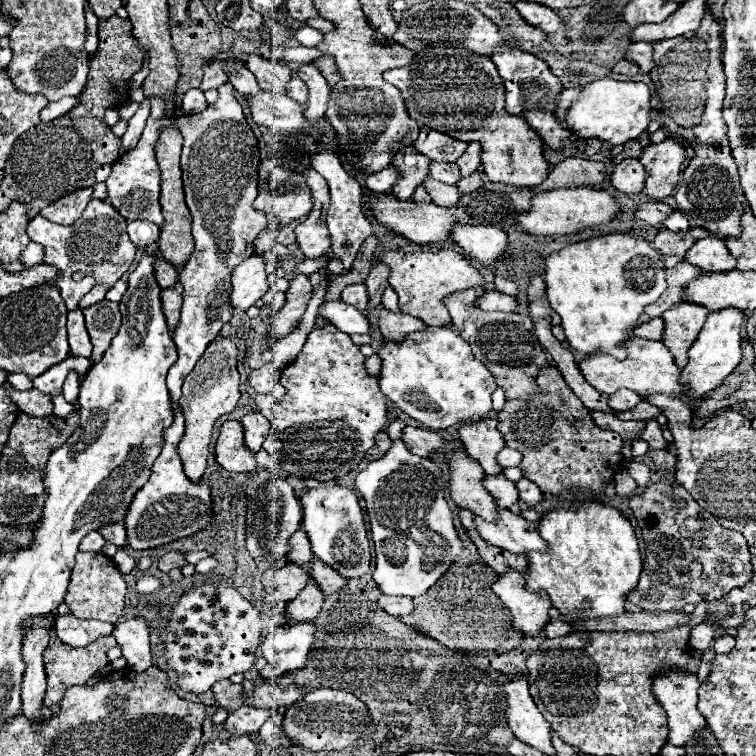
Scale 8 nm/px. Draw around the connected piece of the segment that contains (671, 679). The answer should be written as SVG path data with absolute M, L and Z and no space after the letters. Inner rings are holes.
M692 650L692 660L690 660L690 670L678 670L678 668L670 668L668 672L664 670L656 680L654 680L654 696L658 698L658 702L664 706L666 714L668 714L668 728L670 728L670 742L674 746L686 746L686 744L700 744L700 736L708 730L706 728L706 720L704 716L698 712L696 702L698 702L698 688L700 682L696 680L696 670L700 664L700 652Z

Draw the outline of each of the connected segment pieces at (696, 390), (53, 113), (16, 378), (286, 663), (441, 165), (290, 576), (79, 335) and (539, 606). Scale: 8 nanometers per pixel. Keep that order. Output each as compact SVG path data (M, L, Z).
M724 308L718 312L710 312L706 318L704 328L700 330L696 342L692 344L690 352L688 352L688 364L682 370L682 384L690 384L690 396L698 398L708 394L710 390L718 388L724 378L738 366L740 358L742 358L742 336L740 336L740 328L746 320L746 314L742 310L736 308Z
M66 96L66 98L58 100L58 102L50 102L50 104L40 112L40 118L42 118L42 122L52 122L52 120L64 116L66 112L70 112L70 110L72 110L74 106L78 106L78 104L80 104L80 96Z
M8 374L8 380L18 390L30 390L32 388L32 380L26 374Z
M290 622L272 630L262 642L268 666L260 674L274 682L282 674L304 668L308 652L312 650L314 632L316 632L314 622L298 622L298 624Z
M432 162L430 164L430 176L434 180L444 182L444 184L458 184L462 178L460 168L456 164L450 164L450 162Z
M288 562L288 564L282 566L280 570L276 570L272 594L274 594L278 600L290 602L290 600L294 600L294 598L302 592L302 588L306 586L306 582L308 582L308 572L306 572L306 568Z
M82 310L68 312L68 342L70 342L70 352L74 356L92 356L92 342L84 326L84 316Z
M508 570L492 590L506 604L512 614L512 626L524 636L538 638L550 622L550 598L546 594L534 594L526 590L524 576Z

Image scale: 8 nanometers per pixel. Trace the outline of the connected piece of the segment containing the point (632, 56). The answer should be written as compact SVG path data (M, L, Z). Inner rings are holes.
M632 42L630 48L626 48L626 58L636 62L642 72L650 72L654 68L654 48L646 42Z

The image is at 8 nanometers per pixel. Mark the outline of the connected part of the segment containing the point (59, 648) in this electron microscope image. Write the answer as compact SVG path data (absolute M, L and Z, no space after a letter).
M52 630L52 640L46 648L46 654L44 654L44 664L46 664L46 676L48 676L48 690L46 690L46 696L44 696L44 706L50 708L54 704L60 704L64 692L70 688L70 686L76 686L76 684L86 684L98 670L102 670L106 664L108 664L108 658L106 658L106 652L116 646L116 640L114 636L104 636L84 648L72 648L64 642L60 642Z

